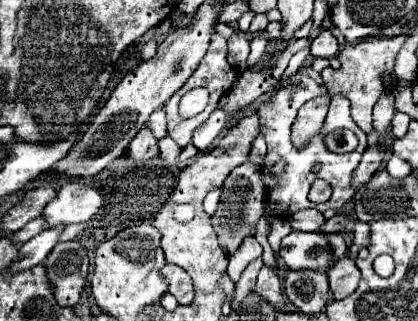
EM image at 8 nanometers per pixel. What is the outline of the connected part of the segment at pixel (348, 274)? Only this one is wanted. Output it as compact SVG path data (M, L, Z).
M341 258L327 270L327 276L329 276L329 286L333 292L333 298L341 300L355 292L361 272L357 270L357 266L351 258Z

